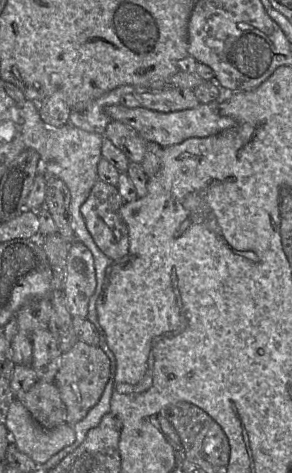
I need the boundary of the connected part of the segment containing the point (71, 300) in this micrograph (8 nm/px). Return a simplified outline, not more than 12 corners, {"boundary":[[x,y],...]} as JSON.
{"boundary":[[69,243],[63,292],[73,317],[86,319],[97,288],[94,258]]}

